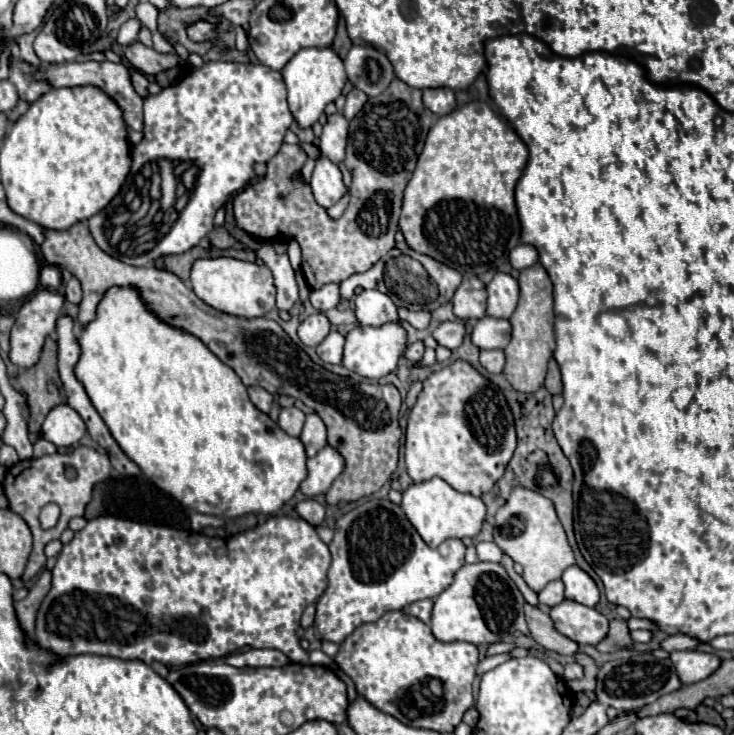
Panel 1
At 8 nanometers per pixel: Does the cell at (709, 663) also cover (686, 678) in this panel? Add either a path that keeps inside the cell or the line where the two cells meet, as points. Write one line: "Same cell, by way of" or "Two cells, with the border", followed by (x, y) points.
Same cell, by way of (699, 671)

